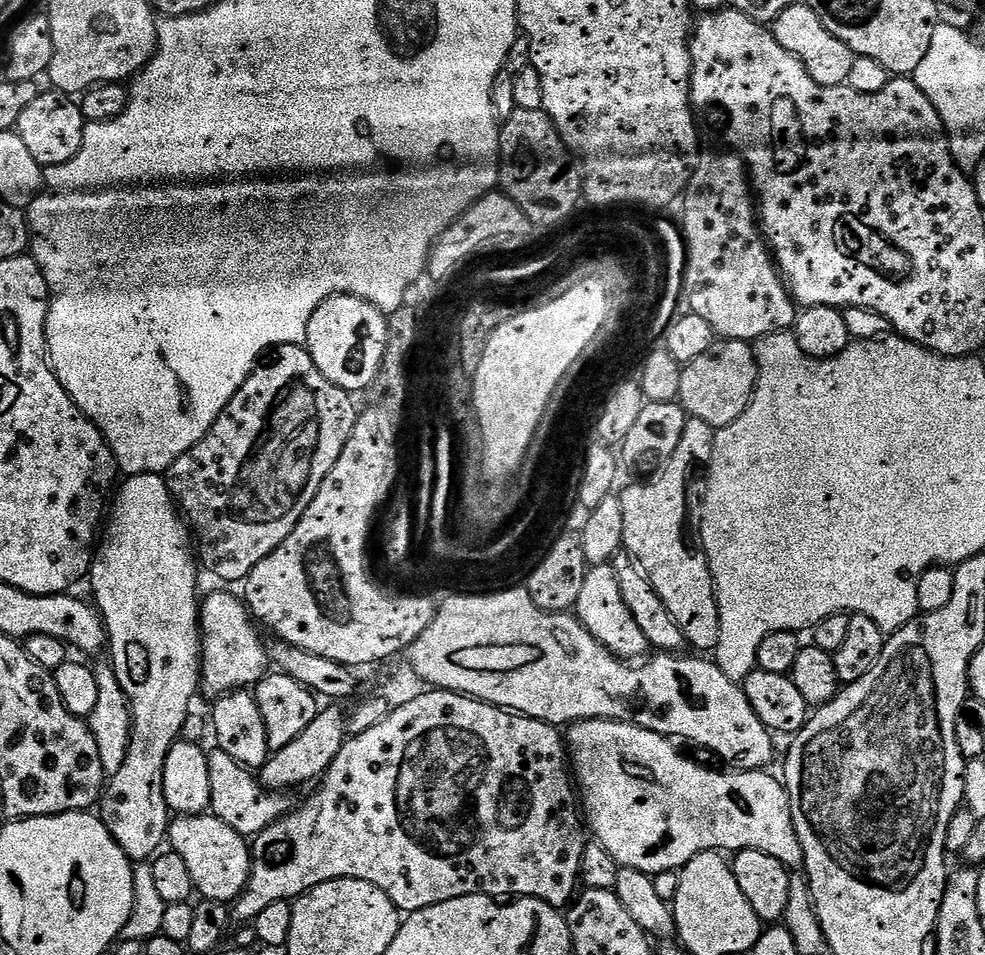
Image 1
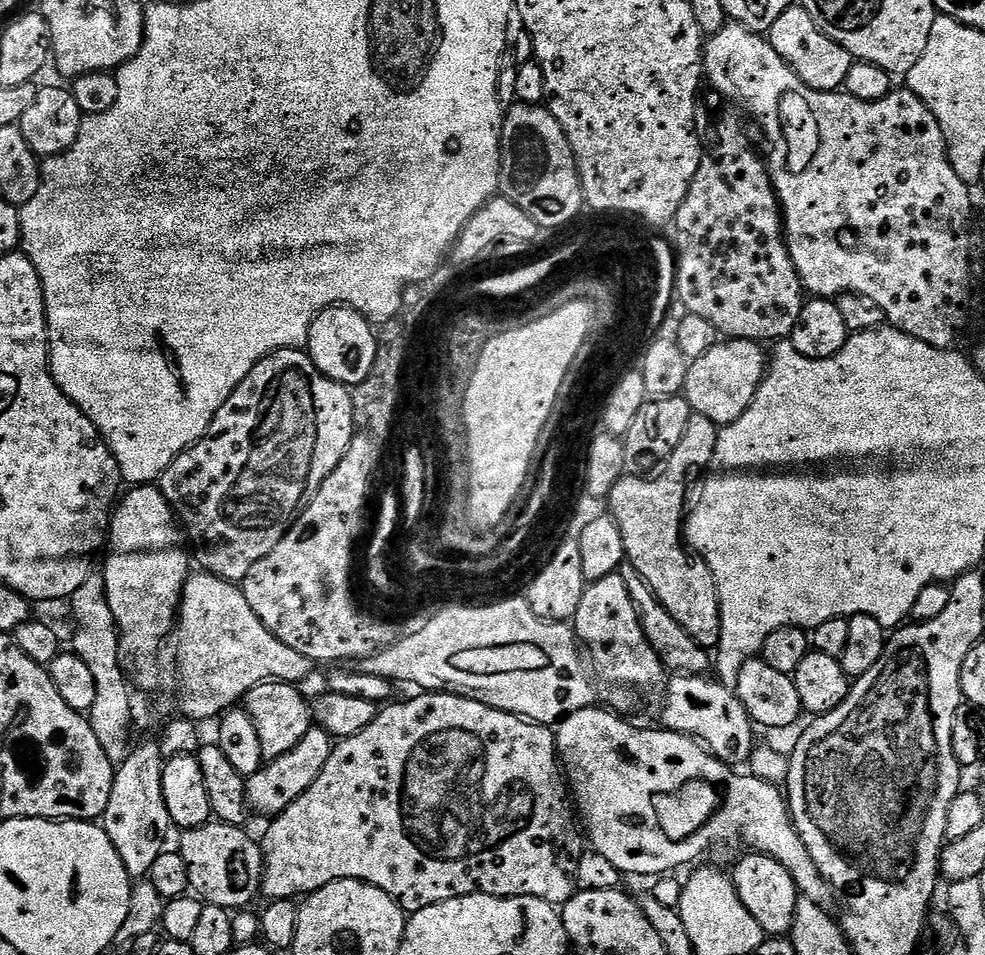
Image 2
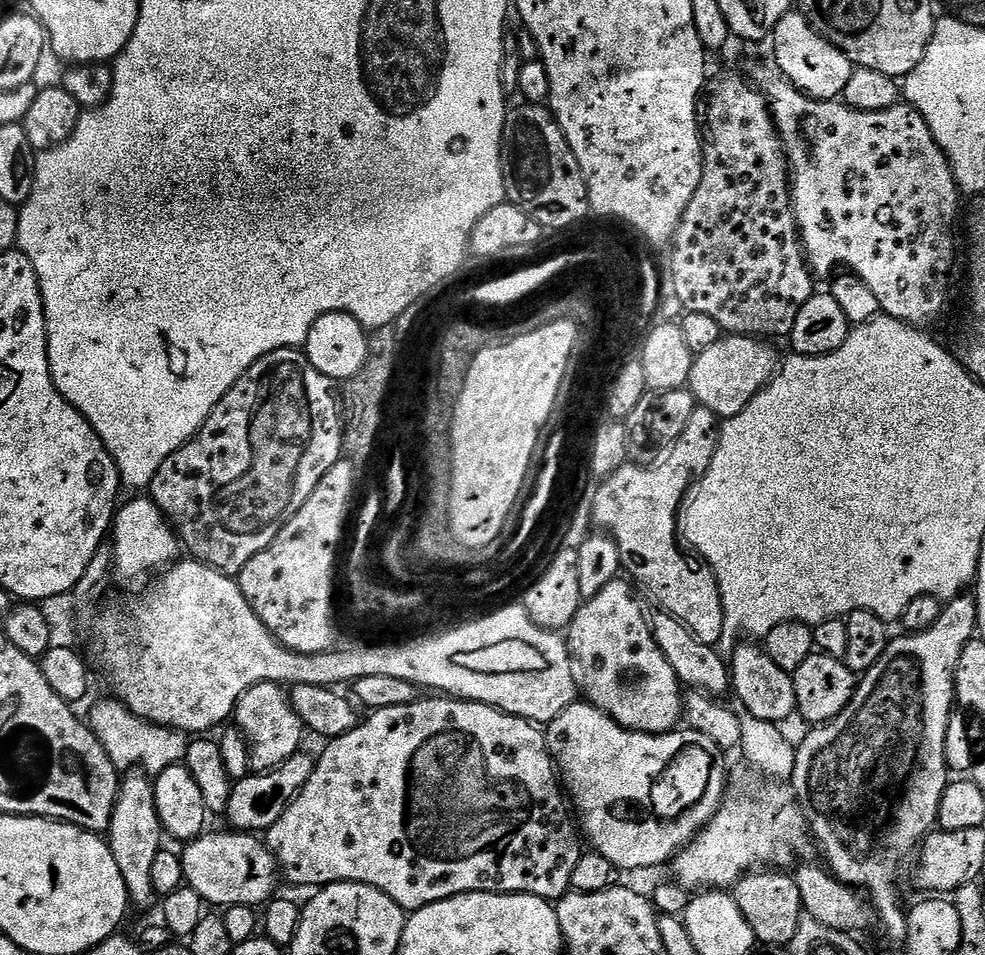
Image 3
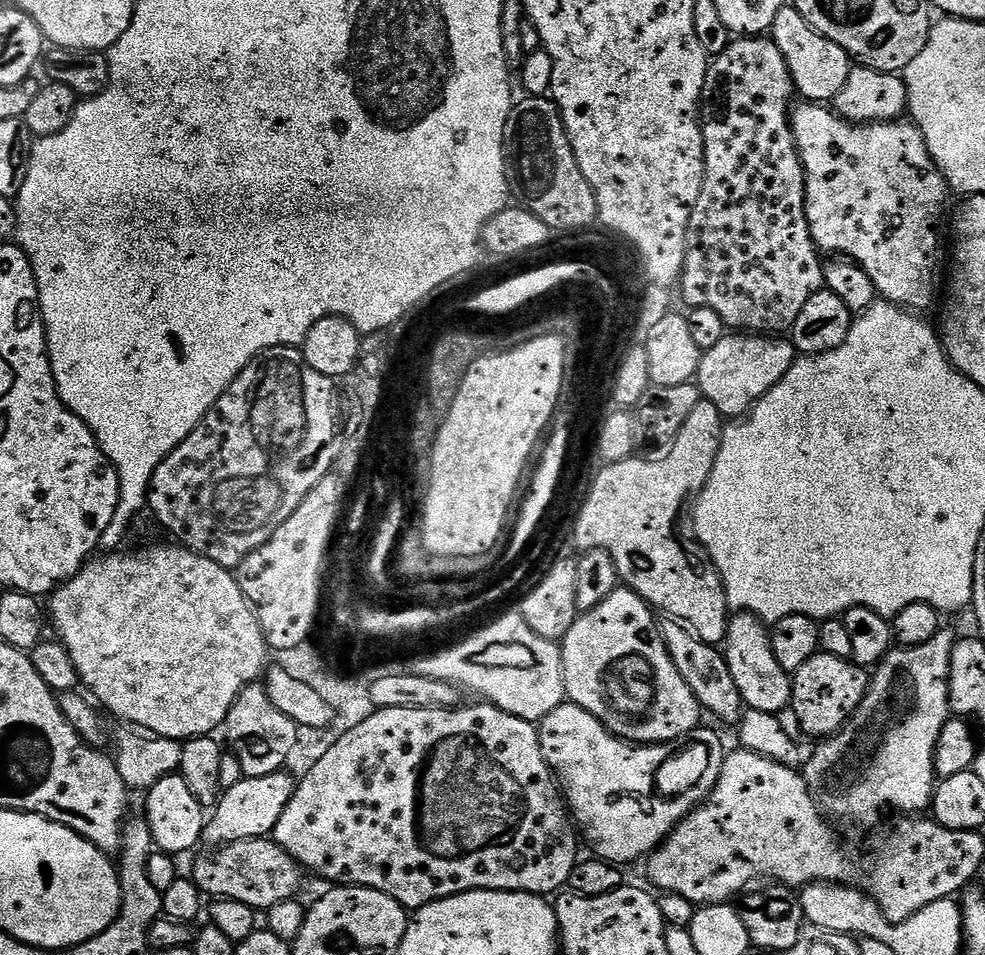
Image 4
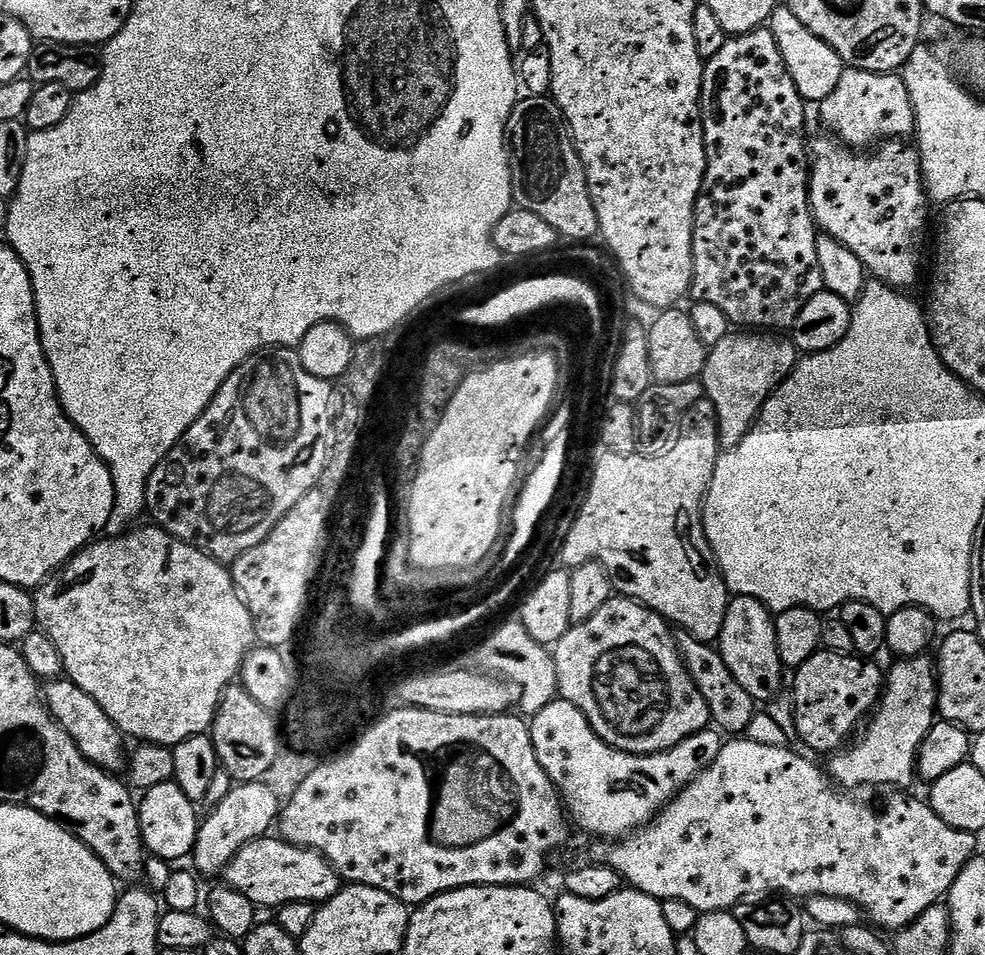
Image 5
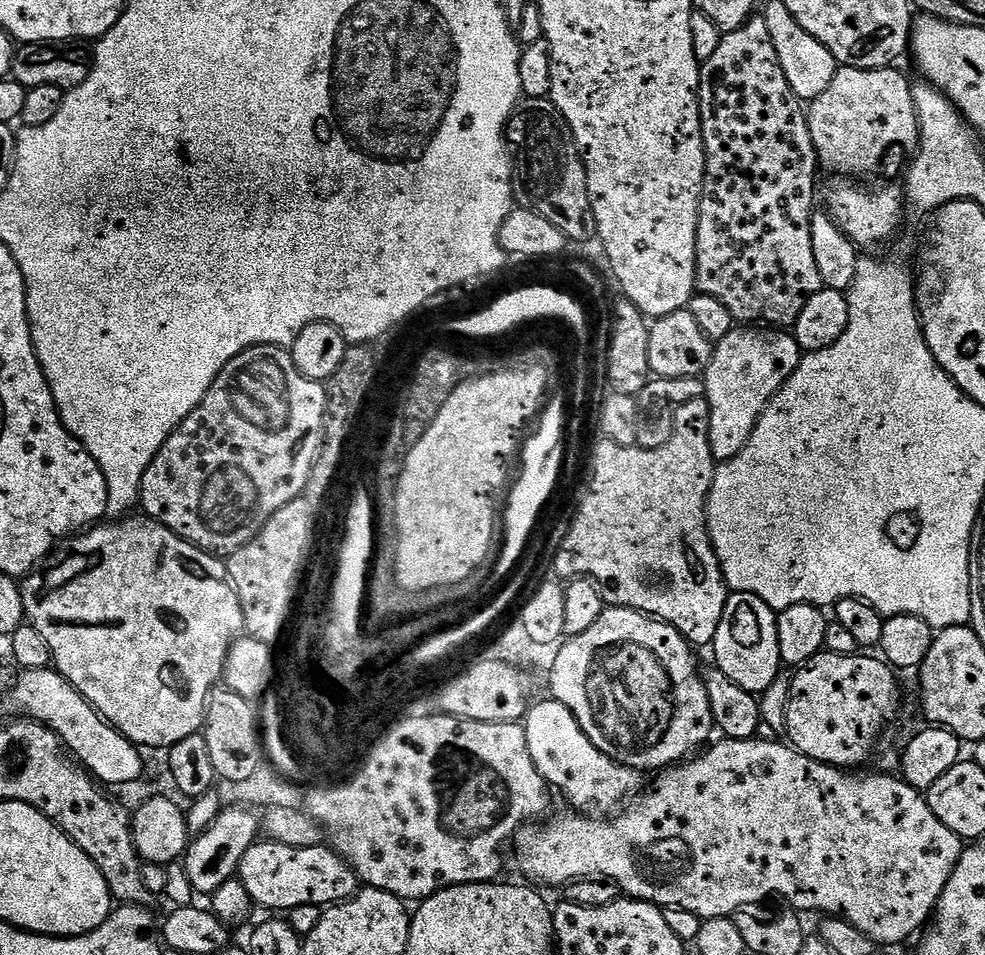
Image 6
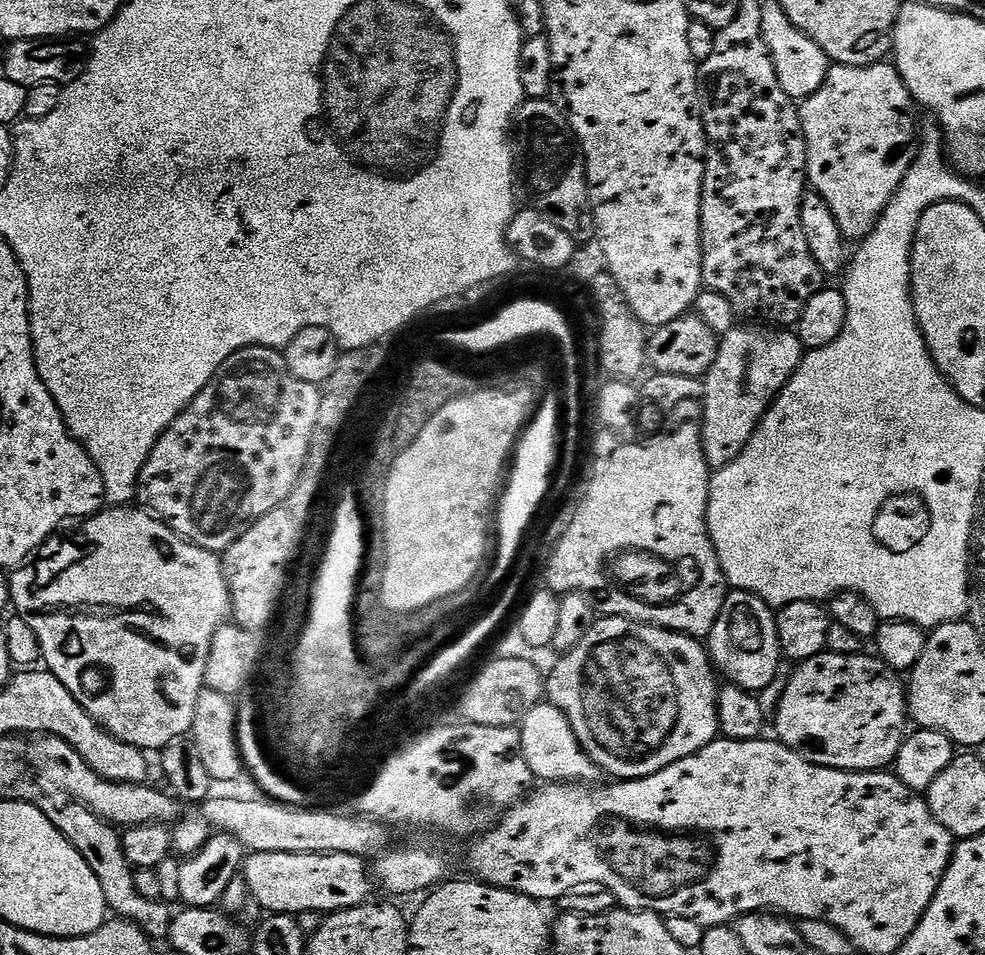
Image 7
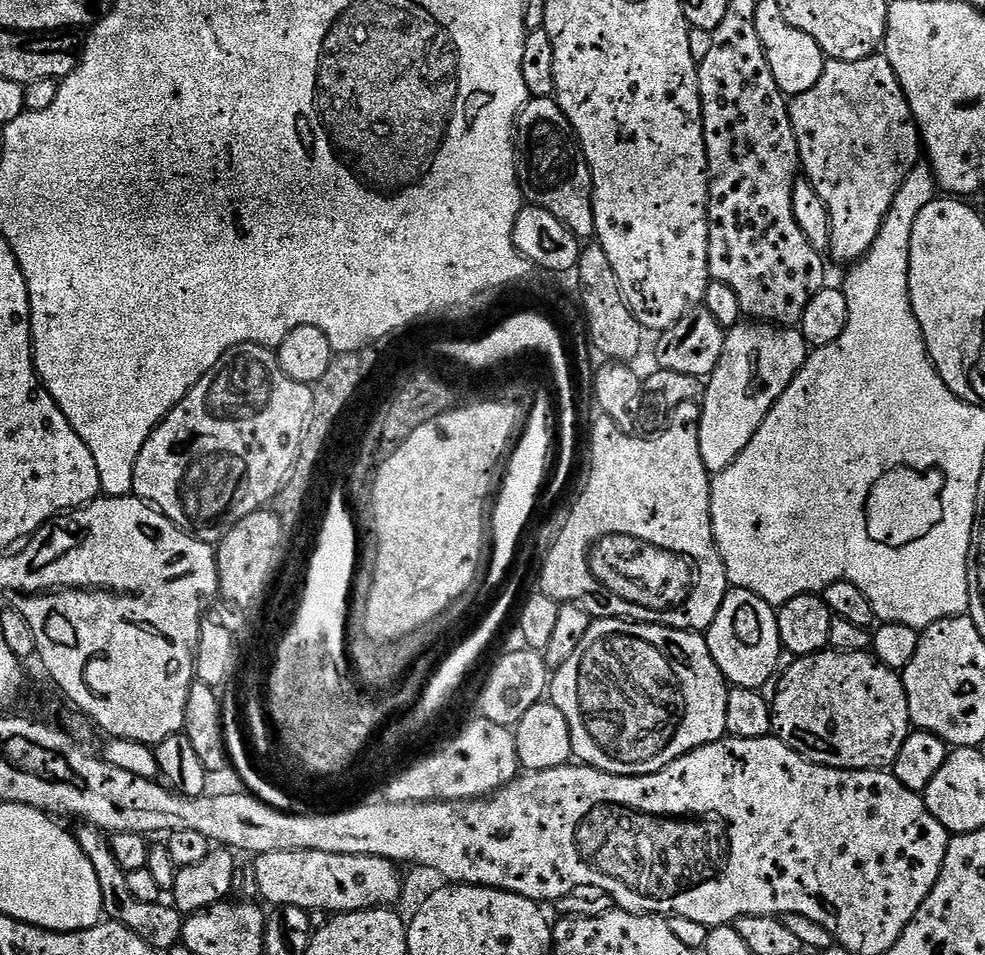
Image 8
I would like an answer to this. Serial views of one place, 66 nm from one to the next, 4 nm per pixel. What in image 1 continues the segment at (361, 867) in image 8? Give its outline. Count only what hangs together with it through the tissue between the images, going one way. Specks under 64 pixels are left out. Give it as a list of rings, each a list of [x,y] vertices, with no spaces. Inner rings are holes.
[[[176,816],[168,825],[167,843],[171,851],[176,852],[182,862],[186,862],[193,889],[203,899],[231,905],[246,890],[252,874],[249,841],[217,816]]]

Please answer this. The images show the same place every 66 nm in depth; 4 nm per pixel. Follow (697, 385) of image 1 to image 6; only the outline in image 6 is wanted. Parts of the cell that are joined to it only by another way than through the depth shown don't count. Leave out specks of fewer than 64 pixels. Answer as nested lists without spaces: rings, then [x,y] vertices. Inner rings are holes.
[[[736,326],[726,338],[715,341],[712,350],[712,361],[703,374],[704,396],[710,406],[708,419],[708,441],[712,459],[717,462],[733,460],[746,446],[754,426],[766,406],[778,394],[778,390],[794,374],[800,364],[802,353],[795,335],[788,330],[773,330],[768,326]]]

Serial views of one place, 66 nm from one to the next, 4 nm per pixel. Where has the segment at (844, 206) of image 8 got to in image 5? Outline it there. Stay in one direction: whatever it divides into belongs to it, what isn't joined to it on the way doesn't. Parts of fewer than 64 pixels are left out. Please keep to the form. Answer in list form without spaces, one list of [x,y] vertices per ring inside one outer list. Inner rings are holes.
[[[845,67],[830,98],[819,101],[820,120],[841,144],[868,150],[893,138],[908,138],[915,133],[916,115],[903,75],[891,72],[867,72]]]

